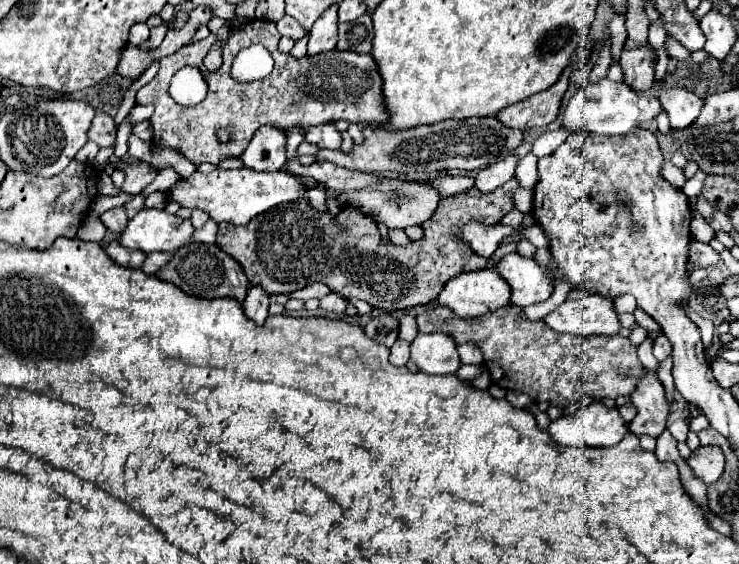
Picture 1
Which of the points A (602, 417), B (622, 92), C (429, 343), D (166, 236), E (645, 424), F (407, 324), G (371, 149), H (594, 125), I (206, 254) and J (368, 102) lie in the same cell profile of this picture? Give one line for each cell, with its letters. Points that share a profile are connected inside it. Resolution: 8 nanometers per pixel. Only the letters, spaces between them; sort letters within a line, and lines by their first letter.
A
B H
C
D
E
F
G
I
J

